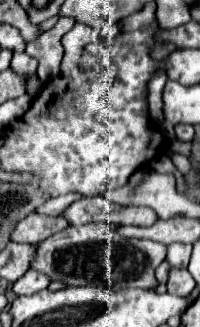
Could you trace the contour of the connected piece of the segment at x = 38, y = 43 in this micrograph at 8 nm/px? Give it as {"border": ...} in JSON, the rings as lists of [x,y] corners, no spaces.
{"border":[[[60,18],[50,30],[42,32],[34,42],[26,44],[26,52],[38,60],[38,78],[48,82],[60,74],[60,60],[64,54],[62,36],[72,30],[74,18]]]}

